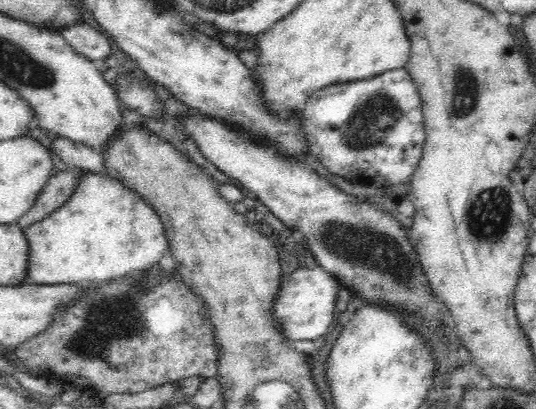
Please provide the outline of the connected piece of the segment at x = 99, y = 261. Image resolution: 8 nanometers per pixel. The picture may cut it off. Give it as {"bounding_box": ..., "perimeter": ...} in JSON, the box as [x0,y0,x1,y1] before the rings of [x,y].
{"bounding_box":[23,172,170,285],"perimeter":[[[84,172],[77,189],[60,209],[27,226],[23,232],[28,241],[24,282],[39,285],[86,283],[86,280],[98,282],[120,279],[126,275],[136,276],[156,266],[162,257],[170,254],[168,238],[155,208],[108,174]]]}

